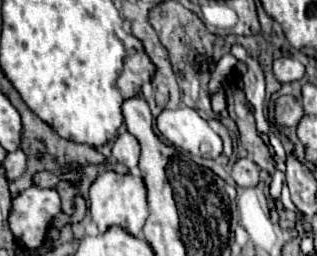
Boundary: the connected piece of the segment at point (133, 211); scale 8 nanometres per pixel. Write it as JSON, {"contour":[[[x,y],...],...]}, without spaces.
{"contour":[[[102,172],[90,188],[88,208],[92,220],[96,222],[100,232],[106,232],[110,226],[120,226],[124,232],[132,236],[142,234],[142,226],[148,218],[148,204],[146,204],[146,188],[140,176],[136,174],[116,174],[116,172]]]}

